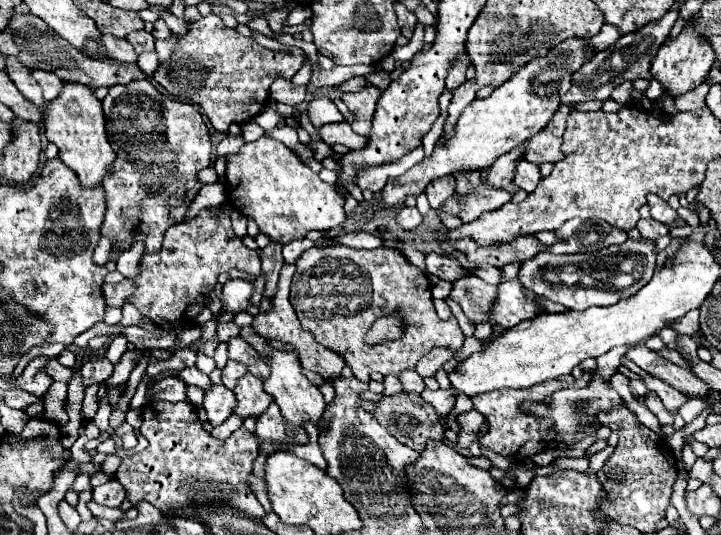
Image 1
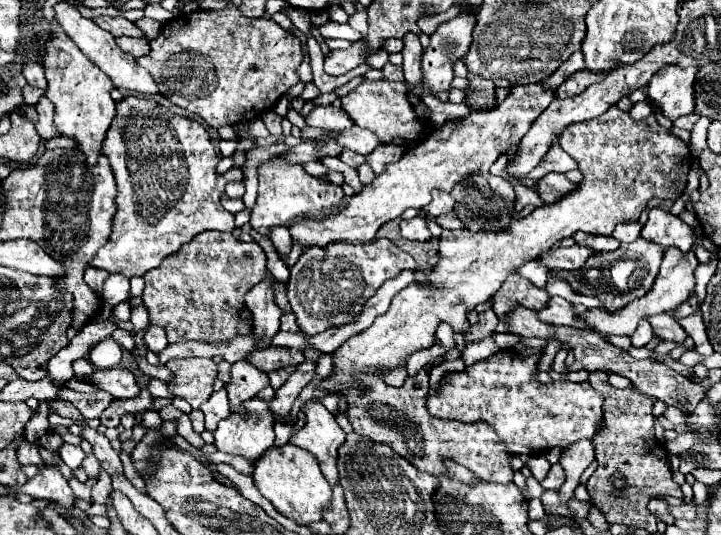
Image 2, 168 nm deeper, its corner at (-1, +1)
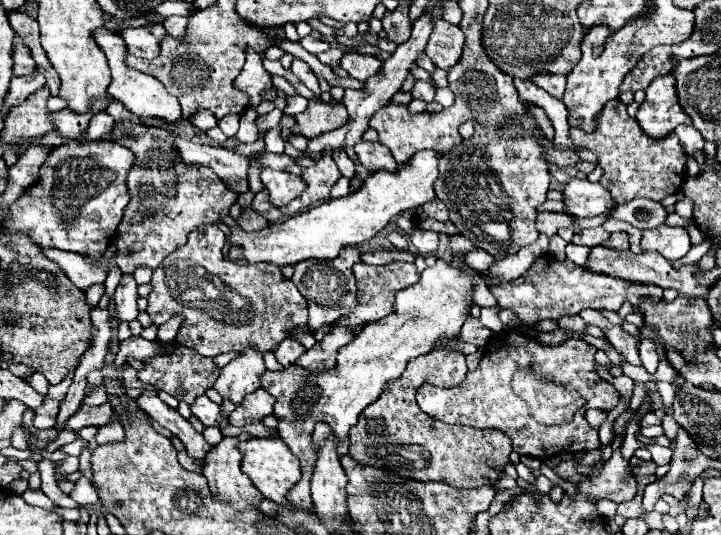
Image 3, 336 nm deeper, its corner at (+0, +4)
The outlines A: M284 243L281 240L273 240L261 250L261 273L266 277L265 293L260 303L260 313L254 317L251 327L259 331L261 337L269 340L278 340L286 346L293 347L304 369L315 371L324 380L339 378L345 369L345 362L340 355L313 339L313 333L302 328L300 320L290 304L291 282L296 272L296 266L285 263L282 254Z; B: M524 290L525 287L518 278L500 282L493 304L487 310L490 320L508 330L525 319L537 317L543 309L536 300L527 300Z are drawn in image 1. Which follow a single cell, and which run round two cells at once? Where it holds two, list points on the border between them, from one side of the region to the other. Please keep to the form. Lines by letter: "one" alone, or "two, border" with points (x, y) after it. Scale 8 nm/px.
A: two, border (284, 261), (278, 273), (277, 283), (269, 301), (269, 307), (267, 310), (260, 312)
B: one

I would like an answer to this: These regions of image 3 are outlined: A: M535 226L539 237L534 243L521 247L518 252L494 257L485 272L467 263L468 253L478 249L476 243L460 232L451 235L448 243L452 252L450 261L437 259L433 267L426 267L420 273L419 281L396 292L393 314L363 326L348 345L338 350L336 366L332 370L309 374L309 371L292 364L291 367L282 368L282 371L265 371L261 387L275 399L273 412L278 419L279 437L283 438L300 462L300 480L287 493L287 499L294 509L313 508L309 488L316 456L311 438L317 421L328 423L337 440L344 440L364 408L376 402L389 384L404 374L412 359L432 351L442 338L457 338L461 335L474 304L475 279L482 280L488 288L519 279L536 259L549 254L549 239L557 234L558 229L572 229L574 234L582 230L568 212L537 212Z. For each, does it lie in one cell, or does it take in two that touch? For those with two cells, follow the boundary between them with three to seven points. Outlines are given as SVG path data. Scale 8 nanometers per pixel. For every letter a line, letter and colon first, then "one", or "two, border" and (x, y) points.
A: one

